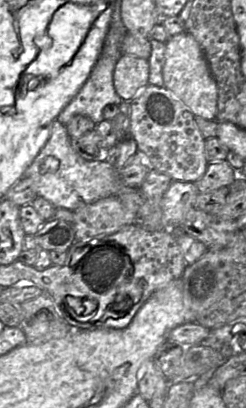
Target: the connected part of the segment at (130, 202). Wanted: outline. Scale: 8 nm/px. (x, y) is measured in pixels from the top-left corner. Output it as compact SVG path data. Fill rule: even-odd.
M55 119L50 126L45 144L21 178L30 178L34 182L37 196L45 198L55 208L74 211L83 205L116 196L128 209L136 212L137 222L139 222L144 216L154 211L143 198L139 188L127 187L119 179L119 170L138 152L137 145L129 137L121 139L117 146L119 157L114 165L110 165L106 161L85 160L73 149L66 126Z

